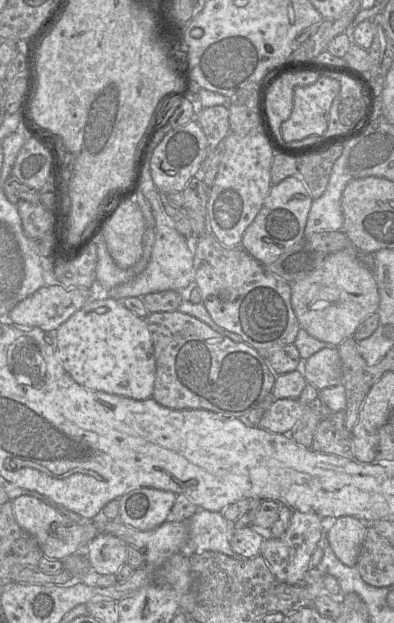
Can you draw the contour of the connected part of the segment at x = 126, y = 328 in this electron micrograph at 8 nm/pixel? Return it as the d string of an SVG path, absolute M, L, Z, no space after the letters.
M118 300L89 302L56 330L56 337L62 365L79 385L134 400L152 398L156 366L151 333L145 320Z

